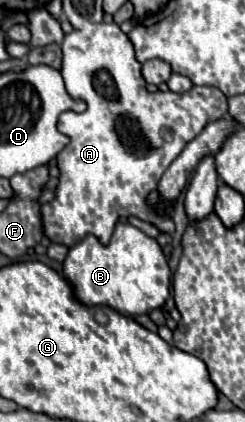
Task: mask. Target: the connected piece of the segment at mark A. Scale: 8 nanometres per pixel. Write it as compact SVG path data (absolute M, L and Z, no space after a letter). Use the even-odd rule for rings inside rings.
M88 24L88 28L82 30L72 30L70 34L64 36L62 42L64 50L64 62L62 62L62 76L66 90L72 98L84 100L88 104L84 114L62 114L58 122L58 130L66 136L70 136L70 144L58 154L58 168L60 168L60 184L56 186L56 200L50 204L42 204L42 214L44 214L44 234L64 246L74 246L84 238L84 234L94 234L100 242L108 244L108 238L112 236L112 228L118 222L118 218L126 216L138 216L140 220L150 222L158 226L160 232L172 234L175 230L174 222L166 215L156 217L148 212L148 206L144 198L148 196L150 190L154 190L164 174L164 170L170 166L170 162L180 154L180 150L200 134L200 130L206 126L206 122L224 118L228 114L228 98L224 96L222 90L214 86L192 86L192 90L184 94L176 92L154 92L150 94L146 90L146 82L140 76L140 64L134 58L132 42L128 36L116 26L116 24ZM96 70L108 70L112 74L112 82L116 82L116 98L104 98L96 86L92 86L92 78L96 78ZM122 118L132 118L140 130L140 136L146 142L146 148L140 150L130 150L122 134L118 132L118 122Z

